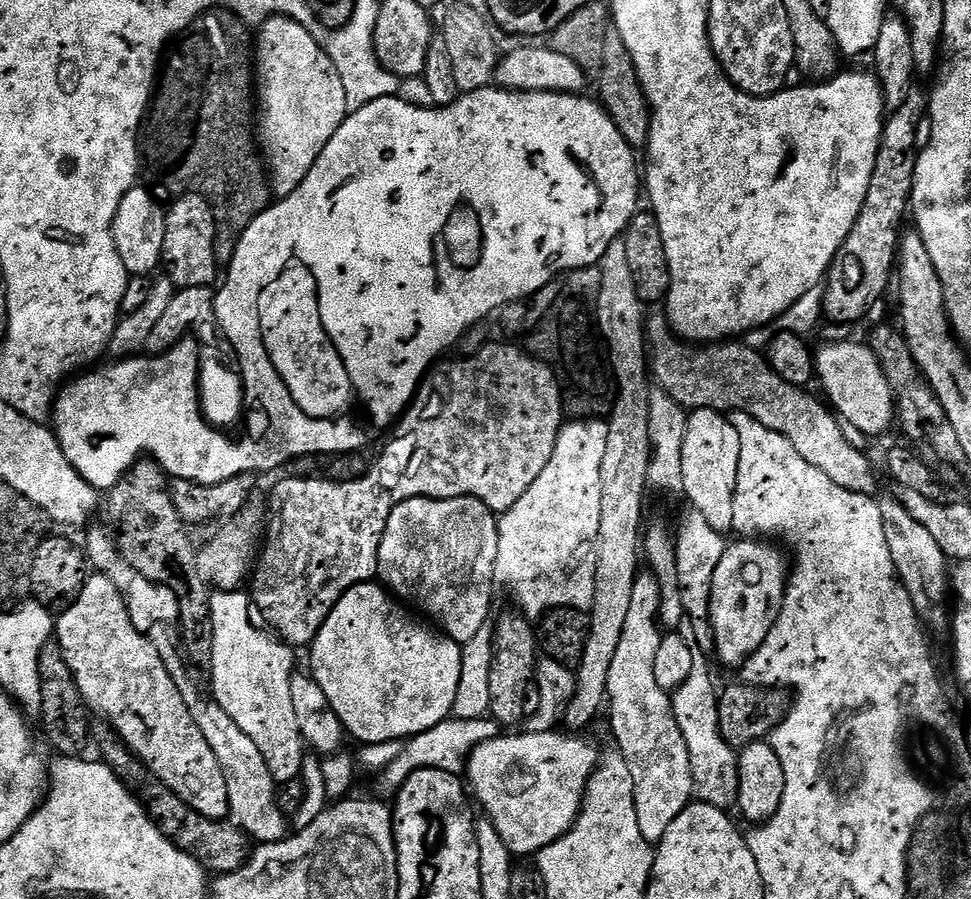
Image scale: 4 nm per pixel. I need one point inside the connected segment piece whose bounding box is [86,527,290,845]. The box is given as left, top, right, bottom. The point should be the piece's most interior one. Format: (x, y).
(154, 609)

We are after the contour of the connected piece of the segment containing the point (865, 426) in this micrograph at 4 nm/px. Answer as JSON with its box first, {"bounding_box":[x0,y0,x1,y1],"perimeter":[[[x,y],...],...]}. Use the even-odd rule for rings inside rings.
{"bounding_box":[814,343,898,436],"perimeter":[[[867,343],[828,344],[815,353],[814,359],[818,384],[820,380],[824,387],[823,395],[849,429],[857,428],[868,436],[880,436],[891,426],[892,419],[897,419],[898,403],[892,386],[879,358]]]}

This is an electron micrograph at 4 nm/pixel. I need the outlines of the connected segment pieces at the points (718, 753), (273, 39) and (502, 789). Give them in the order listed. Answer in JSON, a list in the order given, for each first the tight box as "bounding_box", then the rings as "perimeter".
[{"bounding_box":[671,654,740,809],"perimeter":[[[704,654],[694,658],[694,670],[690,678],[675,692],[671,693],[674,718],[682,726],[686,746],[690,750],[690,770],[694,796],[701,804],[712,804],[716,808],[731,809],[738,801],[740,789],[740,758],[737,749],[733,748],[720,733],[718,718],[718,688],[712,685],[712,672],[708,669],[708,660]]]},{"bounding_box":[254,14,350,198],"perimeter":[[[277,14],[259,25],[258,32],[260,37],[254,40],[258,128],[262,133],[258,144],[270,173],[272,195],[283,198],[306,182],[306,174],[350,114],[346,86],[342,86],[334,62],[324,53],[323,43],[305,25]]]},{"bounding_box":[466,730,602,858],"perimeter":[[[524,730],[521,731],[521,736],[509,736],[509,734],[503,734],[493,738],[493,740],[482,742],[473,750],[468,759],[466,769],[467,783],[470,785],[474,796],[474,791],[476,791],[476,796],[480,799],[481,806],[489,812],[485,813],[490,817],[492,823],[496,825],[500,837],[506,842],[506,846],[512,852],[513,857],[520,858],[520,856],[528,856],[531,852],[532,855],[540,853],[546,846],[550,846],[551,844],[556,843],[557,840],[561,840],[563,836],[576,825],[576,820],[580,816],[580,809],[584,807],[584,797],[588,790],[590,778],[596,773],[597,768],[599,768],[602,763],[602,757],[600,757],[599,750],[596,749],[586,737],[584,737],[584,734],[569,734],[567,731],[564,731],[565,733],[560,731],[561,730],[553,730],[550,732],[529,732]]]}]

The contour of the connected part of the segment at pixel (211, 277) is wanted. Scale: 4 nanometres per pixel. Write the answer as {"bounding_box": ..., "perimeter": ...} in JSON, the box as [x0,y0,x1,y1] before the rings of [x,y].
{"bounding_box":[162,194,218,289],"perimeter":[[[180,194],[173,202],[172,209],[170,207],[167,209],[164,221],[166,242],[162,264],[172,283],[177,289],[212,288],[217,283],[216,268],[218,269],[216,219],[207,198],[199,194]]]}

